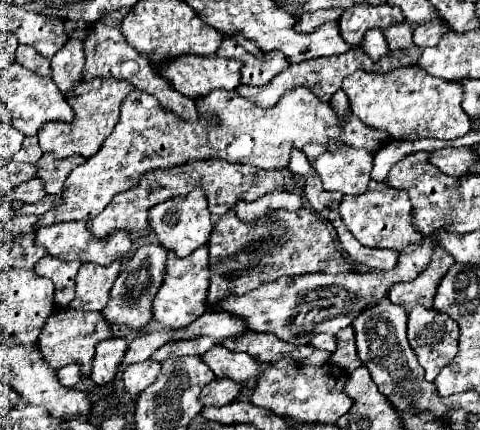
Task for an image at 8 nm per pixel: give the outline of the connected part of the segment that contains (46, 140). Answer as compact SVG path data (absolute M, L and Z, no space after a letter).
M95 78L91 82L79 82L73 94L67 94L69 106L75 110L75 120L71 124L63 122L45 122L39 130L39 146L45 154L53 158L67 158L71 154L81 154L85 158L97 154L105 138L113 132L115 124L119 122L119 108L125 96L133 90L127 82L117 82L115 78Z

